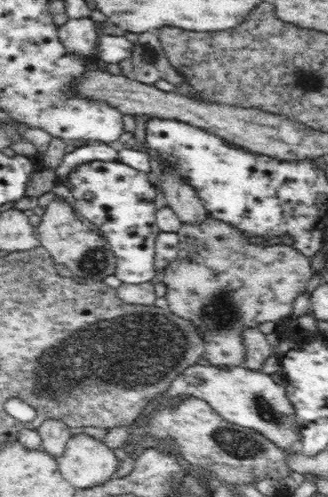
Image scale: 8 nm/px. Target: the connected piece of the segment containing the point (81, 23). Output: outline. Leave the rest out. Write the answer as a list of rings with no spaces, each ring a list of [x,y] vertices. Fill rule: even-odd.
[[[91,17],[83,18],[70,18],[68,22],[58,28],[58,38],[63,44],[63,47],[67,48],[69,53],[75,53],[75,55],[83,55],[83,57],[90,57],[92,51],[97,47],[100,25],[91,19]]]

